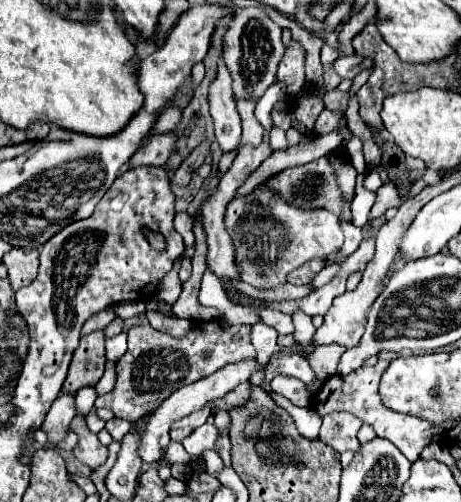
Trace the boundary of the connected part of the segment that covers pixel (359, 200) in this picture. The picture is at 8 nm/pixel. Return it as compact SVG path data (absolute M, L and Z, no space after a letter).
M358 180L356 184L356 196L352 200L352 224L358 226L358 228L364 228L366 226L366 220L368 220L368 212L372 208L376 200L376 192L368 192L366 188L362 188L362 180Z

